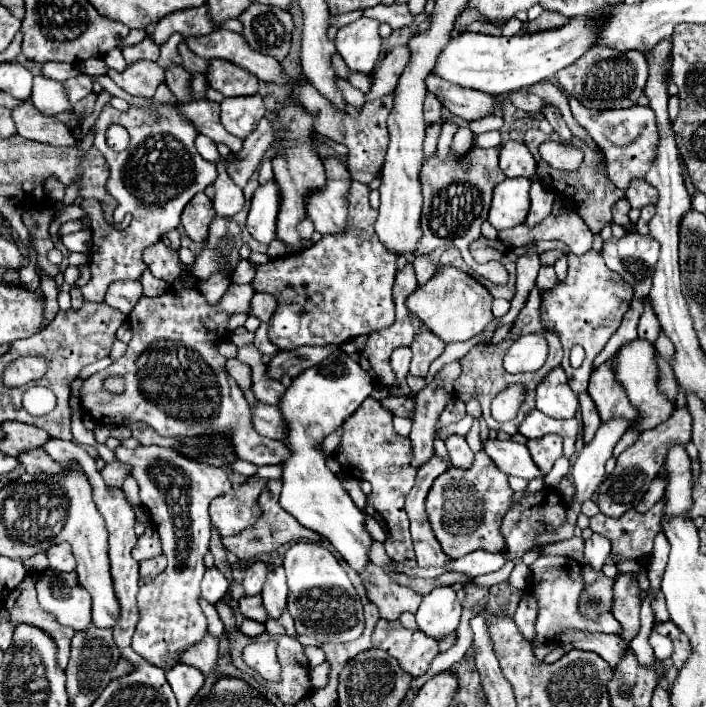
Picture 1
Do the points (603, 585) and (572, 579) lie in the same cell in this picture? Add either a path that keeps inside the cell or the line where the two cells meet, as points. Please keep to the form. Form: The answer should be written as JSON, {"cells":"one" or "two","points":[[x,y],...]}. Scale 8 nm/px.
{"cells":"two","points":[[581,564],[582,577],[585,581],[585,592],[582,593],[579,604],[581,612],[586,617],[589,618],[597,618],[599,614],[611,612]]}

